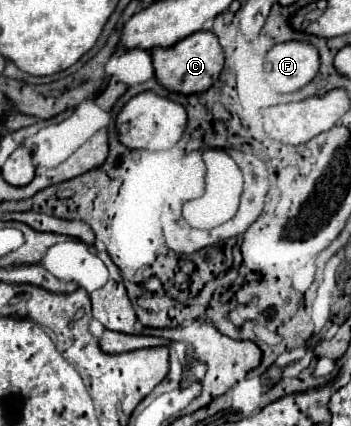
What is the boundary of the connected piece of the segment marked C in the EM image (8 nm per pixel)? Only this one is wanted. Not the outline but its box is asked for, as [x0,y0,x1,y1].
[152,32,224,94]

